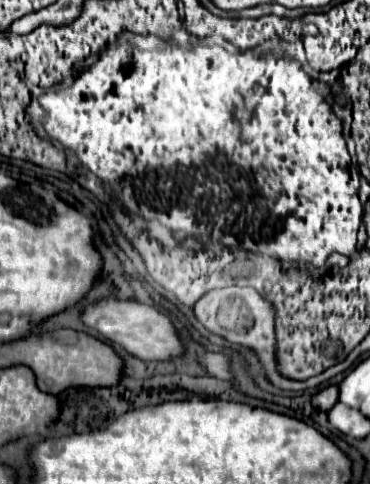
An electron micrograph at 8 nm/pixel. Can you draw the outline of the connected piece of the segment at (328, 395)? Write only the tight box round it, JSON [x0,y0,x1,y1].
[312,385,338,411]

